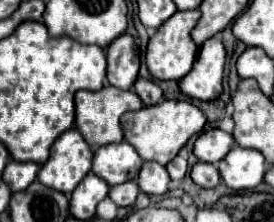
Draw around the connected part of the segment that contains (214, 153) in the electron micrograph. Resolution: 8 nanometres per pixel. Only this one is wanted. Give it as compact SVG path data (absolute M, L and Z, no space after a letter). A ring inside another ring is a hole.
M218 128L214 130L206 130L198 136L198 140L194 142L194 156L200 162L220 162L220 158L224 158L234 146L234 138L232 134L226 134Z

